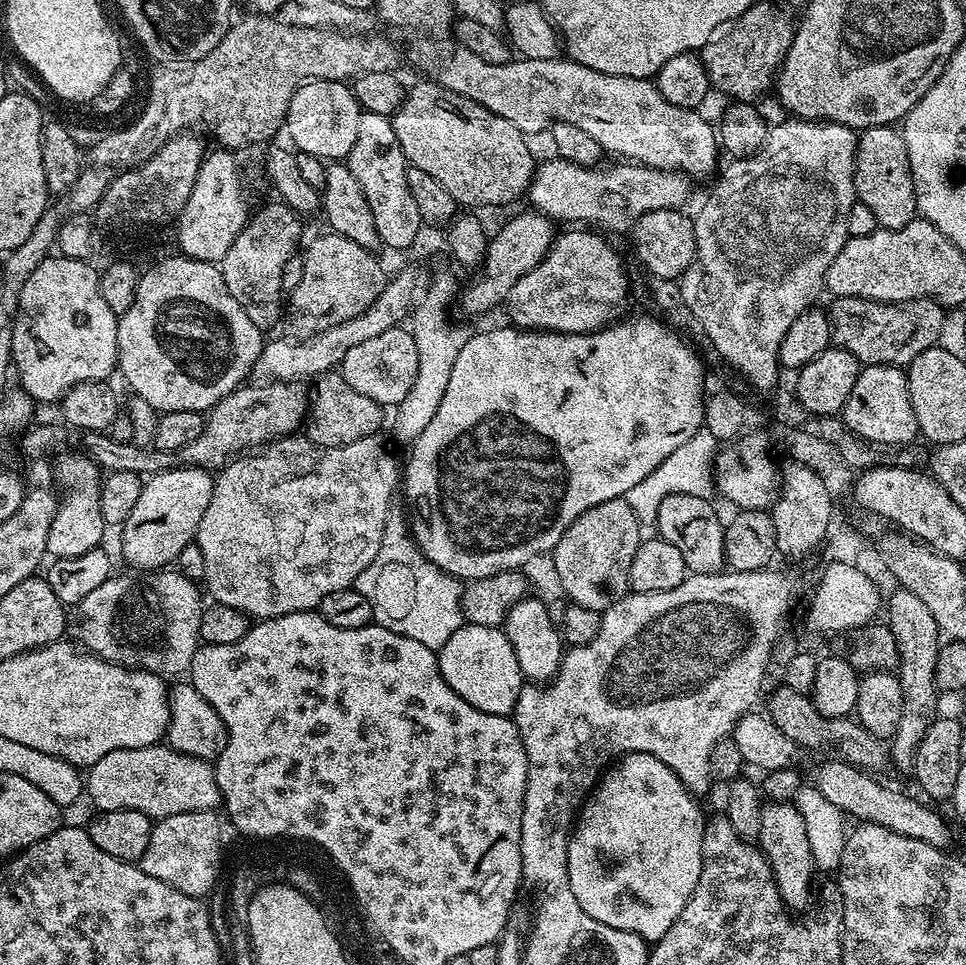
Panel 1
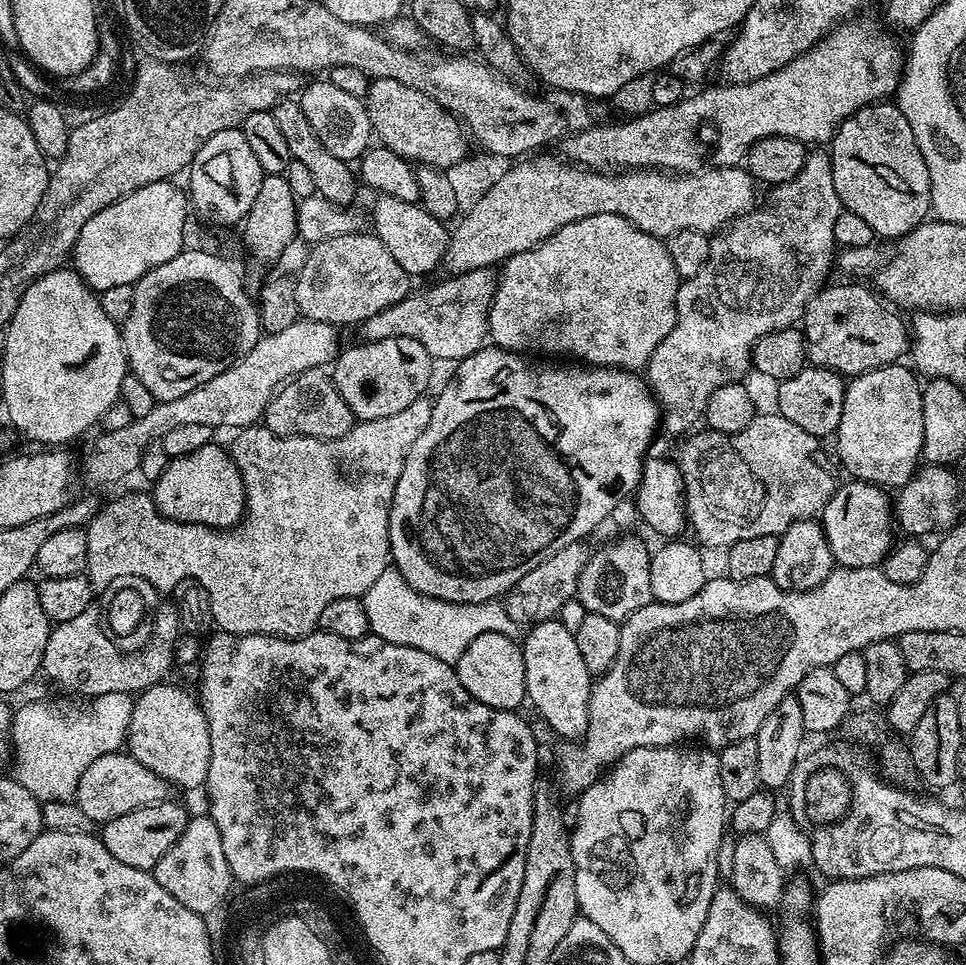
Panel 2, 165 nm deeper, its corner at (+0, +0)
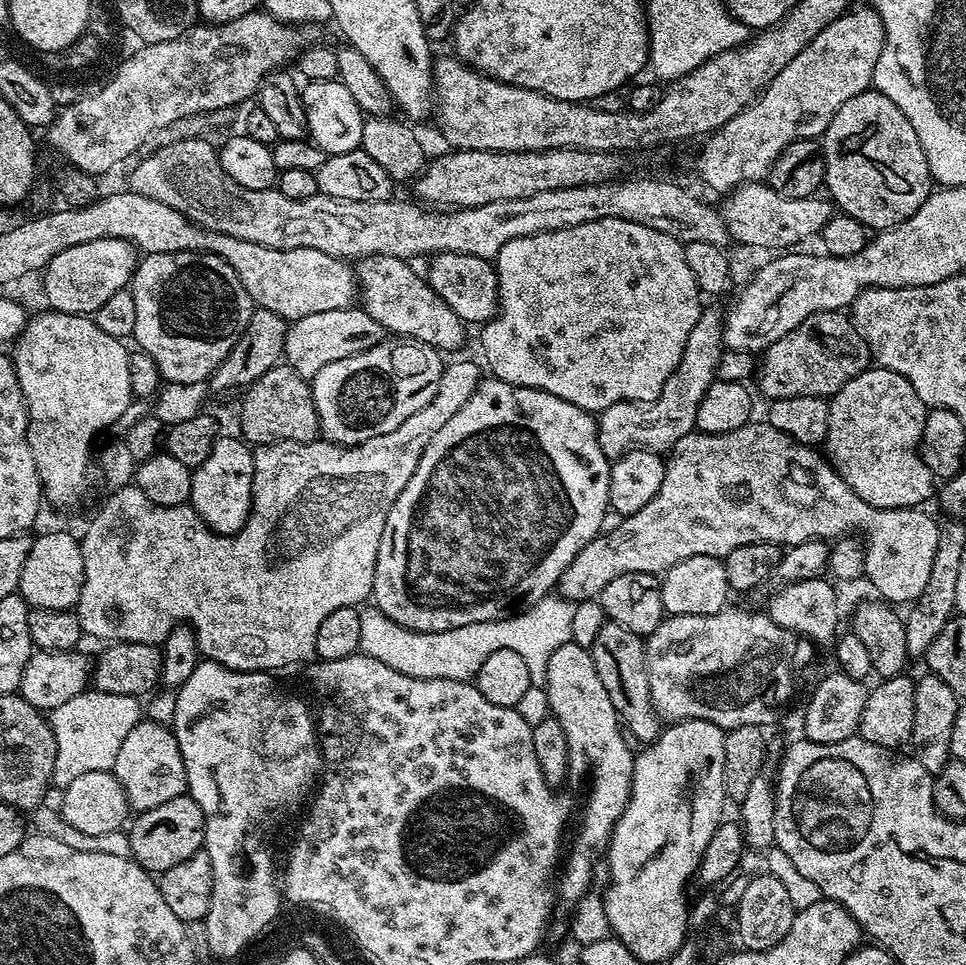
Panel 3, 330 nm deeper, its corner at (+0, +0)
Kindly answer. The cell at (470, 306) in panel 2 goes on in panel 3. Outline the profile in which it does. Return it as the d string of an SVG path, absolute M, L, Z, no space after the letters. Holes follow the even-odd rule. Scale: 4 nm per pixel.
M353 306L342 310L322 310L322 314L306 314L288 325L284 360L301 378L311 381L330 362L342 362L354 354L362 354L386 339L382 325L374 322L363 307Z

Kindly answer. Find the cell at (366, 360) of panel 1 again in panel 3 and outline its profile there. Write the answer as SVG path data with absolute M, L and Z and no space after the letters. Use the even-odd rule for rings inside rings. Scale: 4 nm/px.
M386 338L378 346L366 350L362 354L342 358L342 362L330 362L323 370L318 370L318 374L312 377L310 381L323 439L331 440L333 444L361 444L370 438L378 438L378 434L390 434L390 430L398 430L398 426L402 426L402 422L406 422L406 418L410 418L410 414L418 414L418 410L422 410L422 406L426 406L430 402L430 398L434 398L434 394L438 394L438 386L442 382L444 366L445 361L442 359L441 353L437 352L436 349L431 348L428 344L407 338Z

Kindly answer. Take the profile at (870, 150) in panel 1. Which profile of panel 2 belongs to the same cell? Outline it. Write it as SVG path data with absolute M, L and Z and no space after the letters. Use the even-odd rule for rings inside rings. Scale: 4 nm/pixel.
M895 102L868 104L862 110L850 114L840 123L840 129L832 135L830 155L834 170L834 190L838 190L843 211L858 214L870 225L877 237L893 236L899 238L907 232L913 232L919 224L925 223L932 212L930 194L930 170L926 170L926 158L918 150L914 130L906 122L906 114Z

